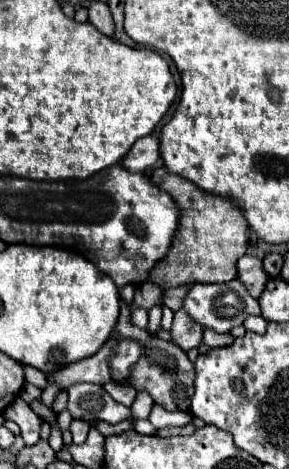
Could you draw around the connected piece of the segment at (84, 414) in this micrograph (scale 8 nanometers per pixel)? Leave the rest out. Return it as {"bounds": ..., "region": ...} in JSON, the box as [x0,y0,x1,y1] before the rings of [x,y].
{"bounds":[68,383,158,435],"region":[[[80,383],[68,389],[68,411],[74,419],[94,425],[96,421],[106,421],[116,425],[120,421],[130,421],[132,429],[140,435],[158,435],[158,429],[148,419],[136,419],[130,407],[116,403],[100,385]]]}

